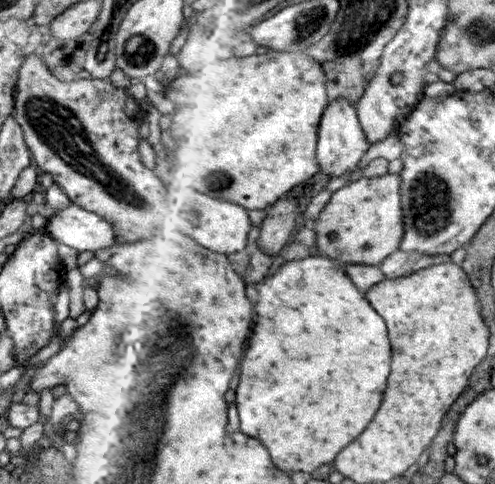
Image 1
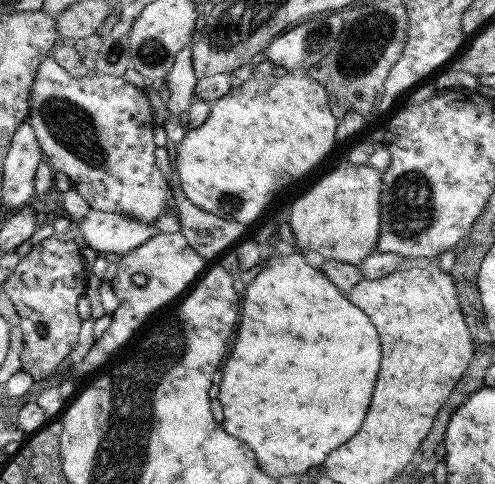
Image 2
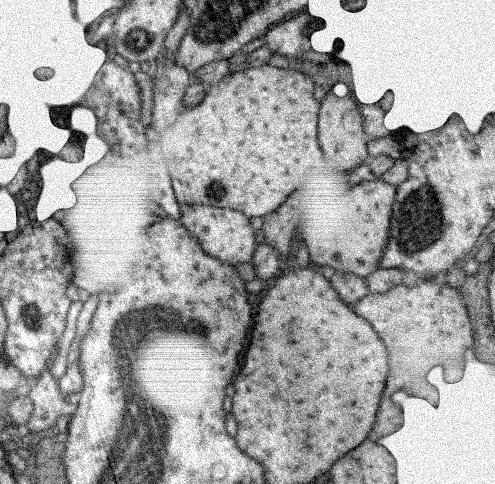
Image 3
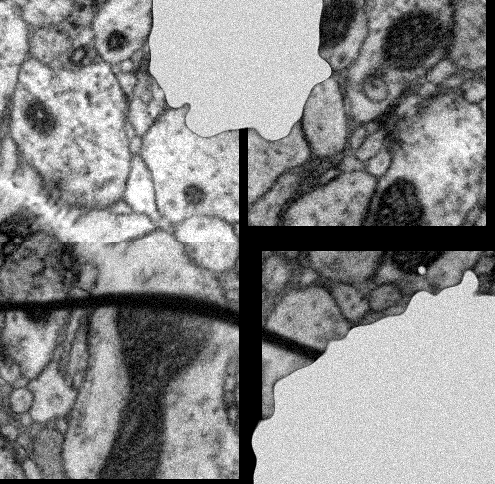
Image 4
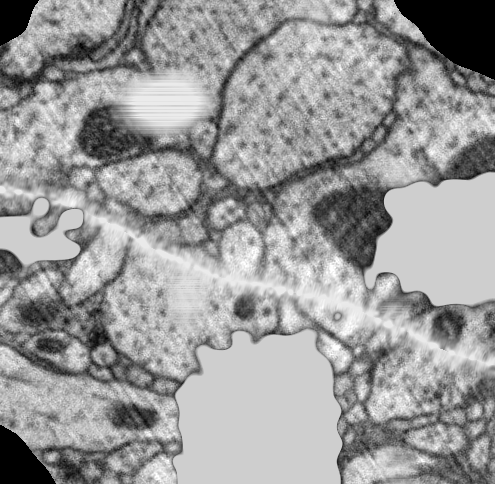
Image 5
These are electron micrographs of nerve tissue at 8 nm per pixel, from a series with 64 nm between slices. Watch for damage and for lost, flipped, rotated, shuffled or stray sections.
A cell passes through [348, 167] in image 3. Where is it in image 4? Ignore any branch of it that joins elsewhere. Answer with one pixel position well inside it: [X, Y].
[325, 122]

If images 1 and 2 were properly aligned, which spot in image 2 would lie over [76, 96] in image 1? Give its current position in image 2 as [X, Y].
[89, 95]

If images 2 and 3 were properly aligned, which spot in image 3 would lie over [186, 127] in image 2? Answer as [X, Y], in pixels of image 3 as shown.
[175, 115]

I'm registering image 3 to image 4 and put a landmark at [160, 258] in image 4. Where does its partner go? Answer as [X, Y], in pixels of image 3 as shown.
[181, 249]

